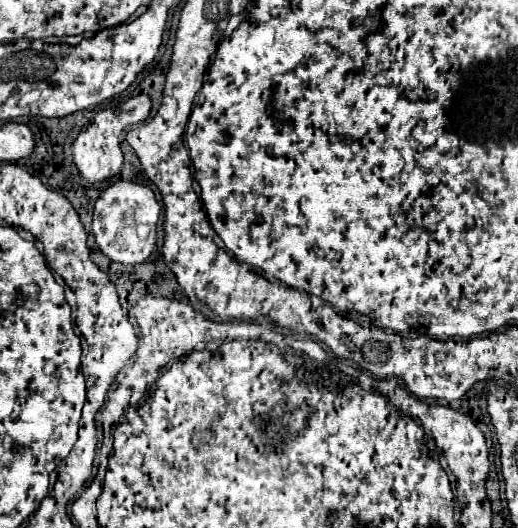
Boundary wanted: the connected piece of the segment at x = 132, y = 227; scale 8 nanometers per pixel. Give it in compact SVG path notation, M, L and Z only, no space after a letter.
M117 180L103 190L93 210L93 236L99 250L113 262L137 266L149 260L157 246L157 220L161 206L149 186Z

